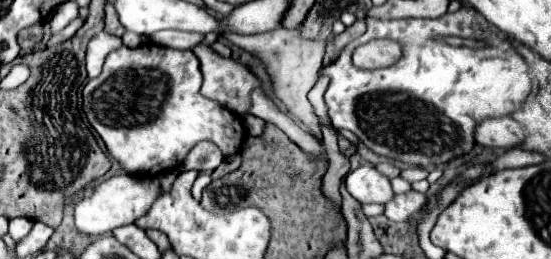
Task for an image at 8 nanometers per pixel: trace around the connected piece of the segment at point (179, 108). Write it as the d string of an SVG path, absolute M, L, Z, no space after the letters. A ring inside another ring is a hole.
M143 44L137 48L121 46L107 56L103 72L85 84L83 110L89 124L103 138L109 154L129 174L161 174L165 168L175 168L201 140L211 140L219 146L223 156L229 158L241 150L241 142L245 138L243 122L237 118L237 114L225 110L225 106L219 102L205 98L199 92L201 80L203 76L199 70L199 60L191 50L165 48L157 44Z

